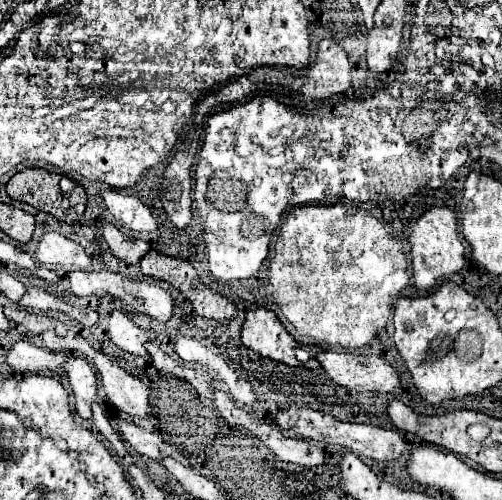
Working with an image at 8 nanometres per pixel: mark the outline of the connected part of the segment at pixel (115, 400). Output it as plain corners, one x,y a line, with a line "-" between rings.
92,352
92,360
88,362
98,370
106,400
116,410
138,418
156,416
160,420
160,414
150,412
150,390
146,390
146,384
142,384
138,378
138,364
134,364
132,368
130,364
128,368
112,368
114,364
110,362
110,358
98,352

